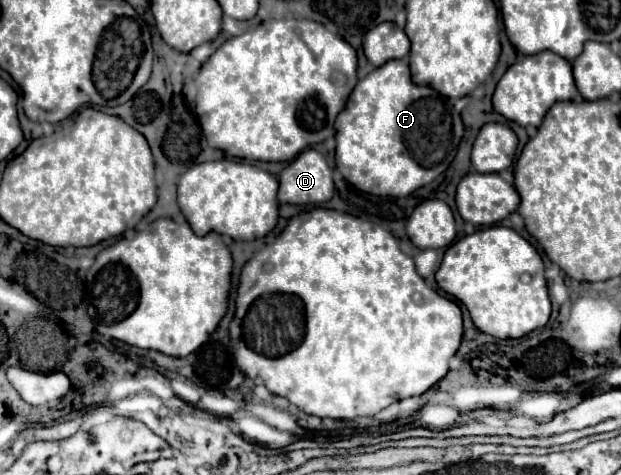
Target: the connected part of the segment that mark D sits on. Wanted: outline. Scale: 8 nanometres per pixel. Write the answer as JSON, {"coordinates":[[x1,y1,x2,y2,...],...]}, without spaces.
{"coordinates":[[314,149,300,153,278,175,278,202,290,205,318,205,326,203,334,195,332,169,326,157]]}

